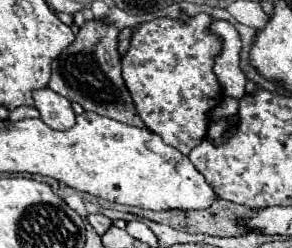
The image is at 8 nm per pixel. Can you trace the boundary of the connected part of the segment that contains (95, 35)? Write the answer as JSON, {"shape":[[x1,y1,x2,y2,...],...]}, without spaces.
{"shape":[[87,21,75,41,57,57,51,61,51,79,47,83,49,89,55,93,67,97,69,101,79,103,85,111,93,111,97,115,135,125,145,127,139,113,135,111,133,99,125,87,125,81,121,77,121,57,117,53,117,33,119,29,105,23,105,21]]}

